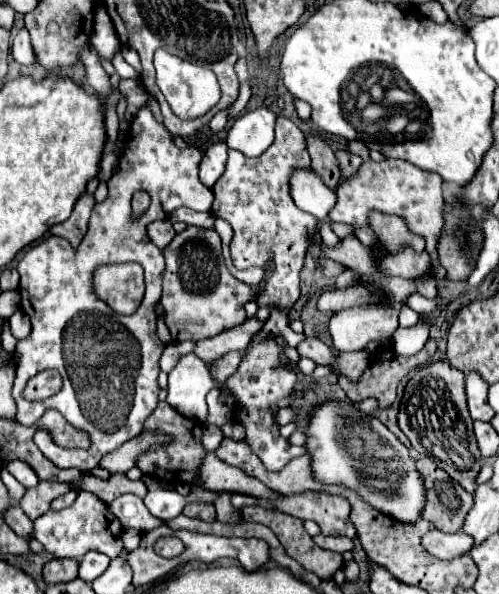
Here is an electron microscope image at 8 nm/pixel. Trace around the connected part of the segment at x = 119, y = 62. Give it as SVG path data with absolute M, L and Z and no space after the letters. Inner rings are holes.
M118 55L118 57L114 57L114 61L112 61L112 65L116 67L116 73L122 77L122 79L136 79L138 77L138 73L122 59L122 55Z

